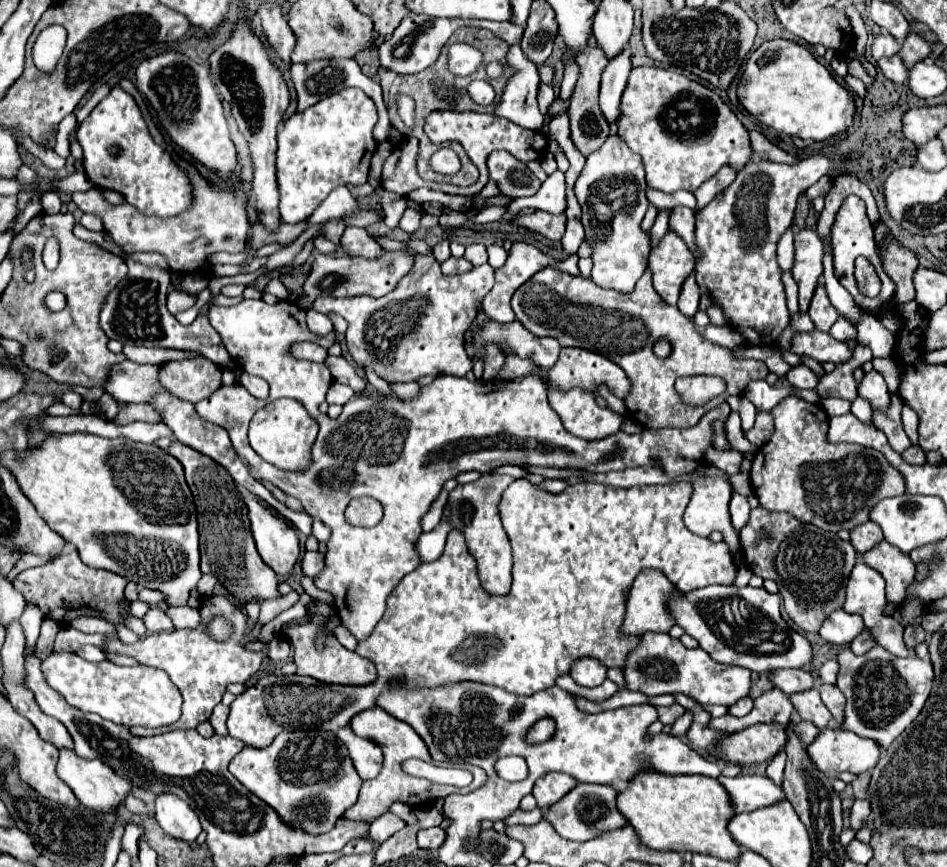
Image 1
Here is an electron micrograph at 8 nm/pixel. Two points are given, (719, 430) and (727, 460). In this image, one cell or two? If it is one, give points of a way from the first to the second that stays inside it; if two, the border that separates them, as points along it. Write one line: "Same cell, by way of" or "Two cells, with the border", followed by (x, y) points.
Two cells, with the border (712, 447), (715, 447), (715, 449), (720, 449), (721, 451), (732, 451), (733, 449)

